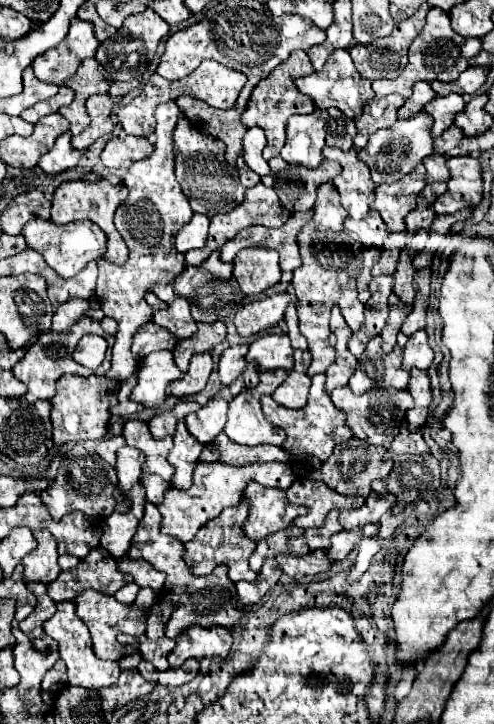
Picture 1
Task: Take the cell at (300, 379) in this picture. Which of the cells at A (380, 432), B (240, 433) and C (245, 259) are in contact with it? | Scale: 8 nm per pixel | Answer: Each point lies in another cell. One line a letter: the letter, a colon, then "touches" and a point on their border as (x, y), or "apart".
A: apart
B: touches (281, 383)
C: apart

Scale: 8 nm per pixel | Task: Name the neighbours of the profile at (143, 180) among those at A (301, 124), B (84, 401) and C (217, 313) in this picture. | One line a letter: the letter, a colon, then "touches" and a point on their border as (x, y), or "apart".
A: apart
B: touches (111, 380)
C: touches (178, 274)

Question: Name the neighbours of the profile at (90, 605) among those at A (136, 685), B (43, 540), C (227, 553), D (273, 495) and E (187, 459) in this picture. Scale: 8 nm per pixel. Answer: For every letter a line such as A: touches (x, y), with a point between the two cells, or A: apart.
A: touches (124, 656)
B: apart
C: apart
D: apart
E: apart

